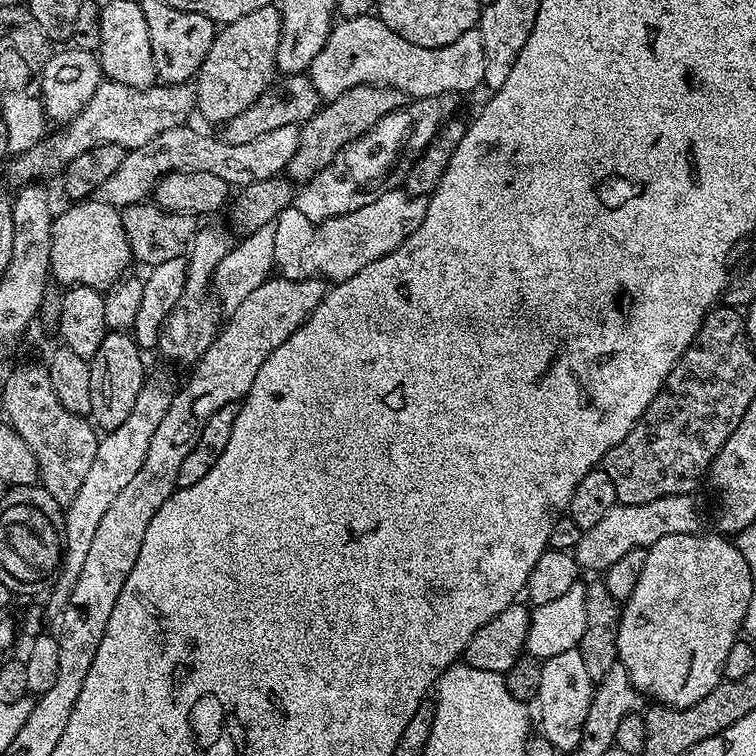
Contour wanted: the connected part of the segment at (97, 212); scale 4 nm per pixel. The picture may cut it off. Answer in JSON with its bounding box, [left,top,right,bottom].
[51,198,134,293]

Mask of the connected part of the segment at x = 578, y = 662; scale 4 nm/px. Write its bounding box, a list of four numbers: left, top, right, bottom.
[539,648,594,754]

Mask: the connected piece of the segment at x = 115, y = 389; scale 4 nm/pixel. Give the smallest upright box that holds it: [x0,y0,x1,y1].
[90,330,144,433]

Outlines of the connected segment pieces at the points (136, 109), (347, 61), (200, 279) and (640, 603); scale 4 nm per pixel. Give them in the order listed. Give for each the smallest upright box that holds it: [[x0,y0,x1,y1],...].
[[8,78,196,186],[310,15,484,102],[158,227,234,366],[618,532,754,708]]

